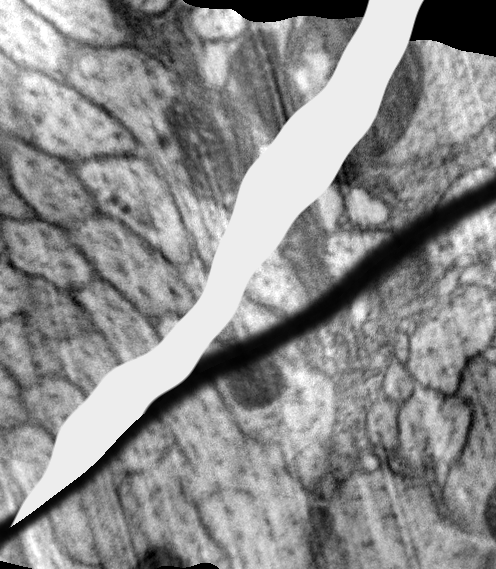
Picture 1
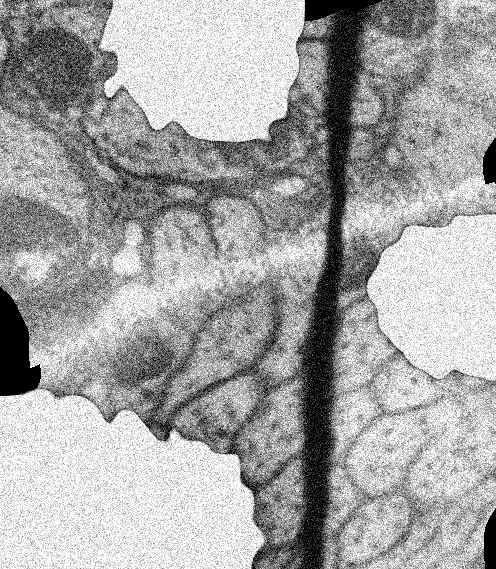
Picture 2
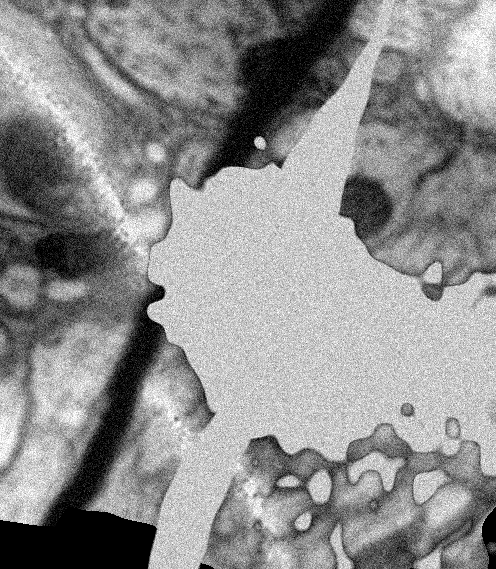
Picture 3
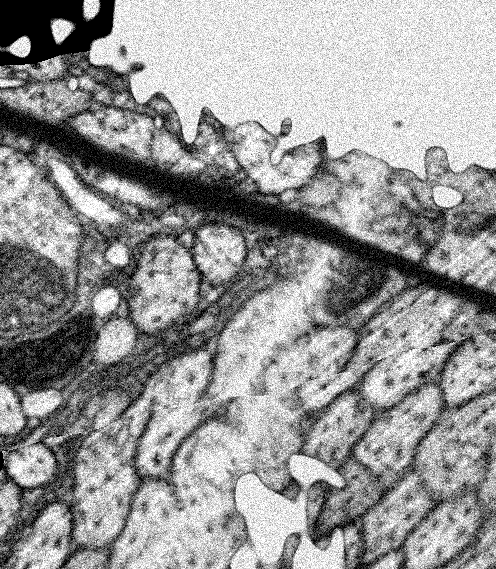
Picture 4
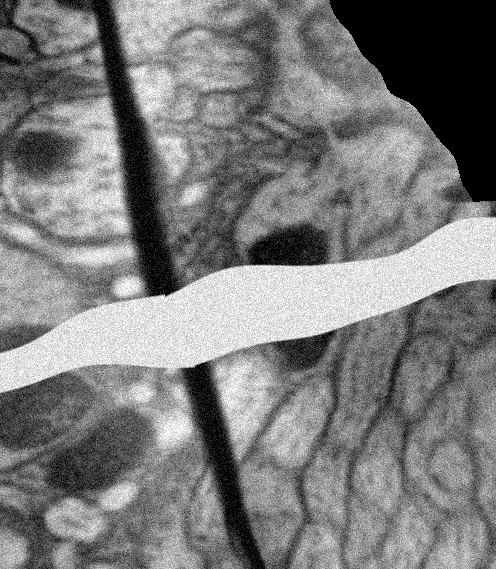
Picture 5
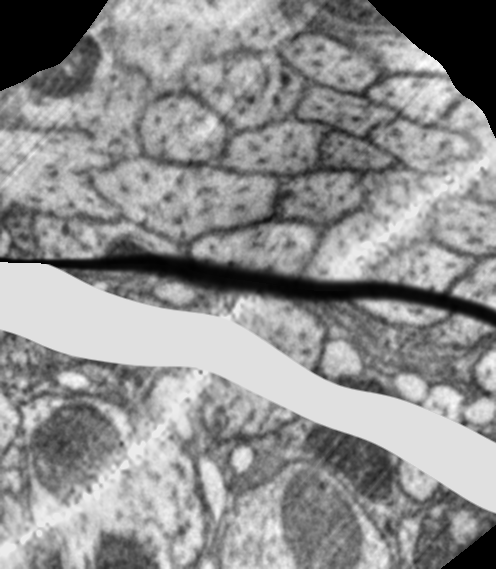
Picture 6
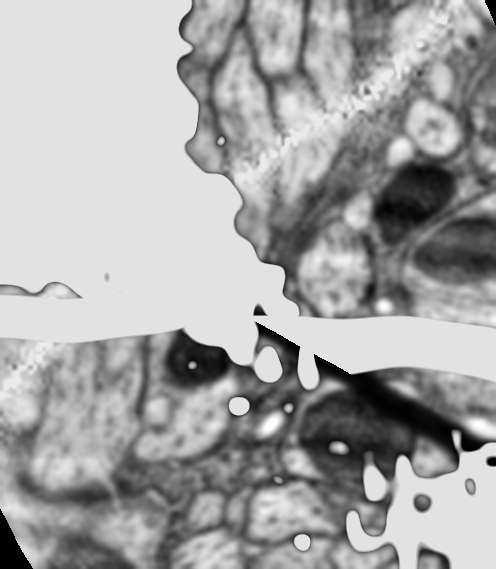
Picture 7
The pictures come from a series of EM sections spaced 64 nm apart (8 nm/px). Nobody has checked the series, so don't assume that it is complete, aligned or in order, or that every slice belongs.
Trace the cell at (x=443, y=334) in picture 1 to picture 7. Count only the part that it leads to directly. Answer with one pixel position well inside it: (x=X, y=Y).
(x=278, y=512)

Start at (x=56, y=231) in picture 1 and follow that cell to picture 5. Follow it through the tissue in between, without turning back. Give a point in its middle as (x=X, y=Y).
(x=317, y=568)

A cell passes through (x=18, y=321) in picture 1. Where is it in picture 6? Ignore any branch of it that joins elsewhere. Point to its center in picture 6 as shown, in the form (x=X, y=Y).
(x=354, y=114)

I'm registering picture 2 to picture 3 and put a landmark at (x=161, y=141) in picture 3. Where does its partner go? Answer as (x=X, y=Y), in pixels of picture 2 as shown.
(x=140, y=219)

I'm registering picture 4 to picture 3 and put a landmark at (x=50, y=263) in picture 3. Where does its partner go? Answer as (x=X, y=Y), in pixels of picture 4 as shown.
(x=9, y=376)

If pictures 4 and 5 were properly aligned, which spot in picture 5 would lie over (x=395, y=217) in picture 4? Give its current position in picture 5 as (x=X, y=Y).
(x=268, y=141)

